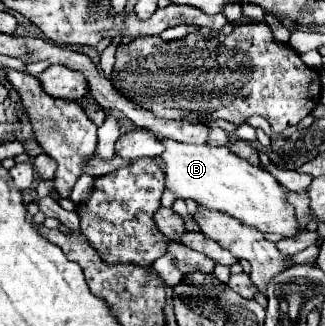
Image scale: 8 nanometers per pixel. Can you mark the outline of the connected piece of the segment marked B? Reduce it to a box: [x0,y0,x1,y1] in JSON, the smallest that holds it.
[161,139,299,237]

